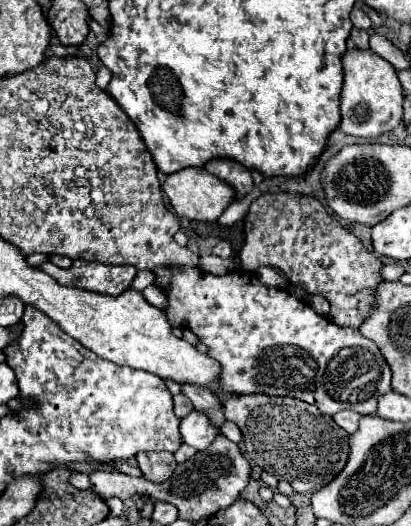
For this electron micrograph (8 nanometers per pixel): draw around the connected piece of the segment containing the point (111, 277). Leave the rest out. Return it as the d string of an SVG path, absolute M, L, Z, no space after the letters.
M74 260L70 270L62 270L52 262L44 262L40 268L44 268L46 274L56 278L64 286L74 286L74 288L114 294L114 296L128 290L130 282L136 276L134 266L108 266L86 260Z

